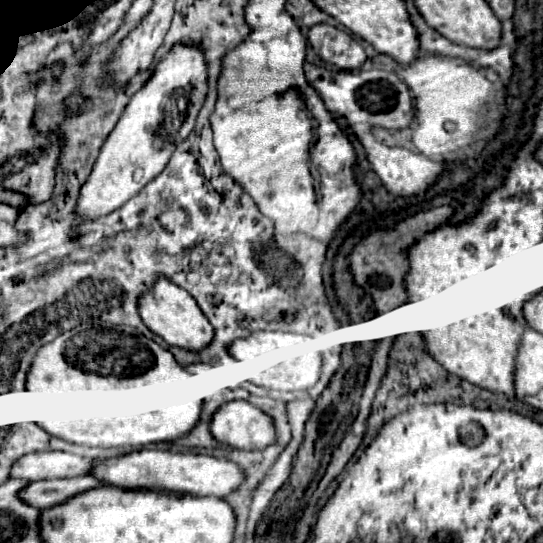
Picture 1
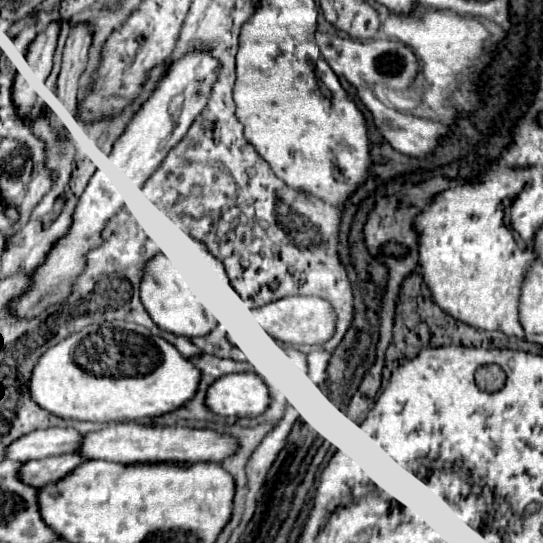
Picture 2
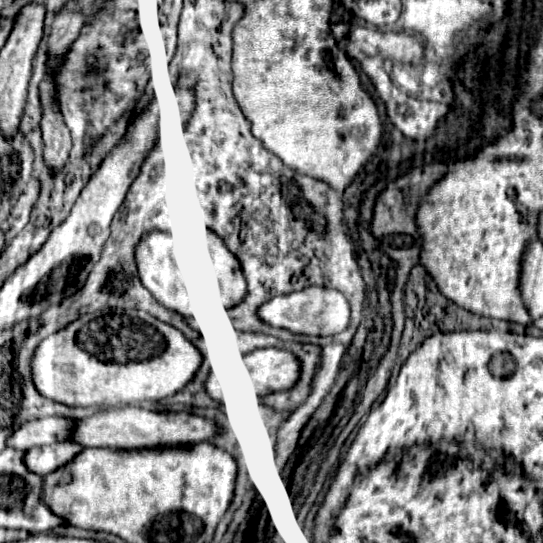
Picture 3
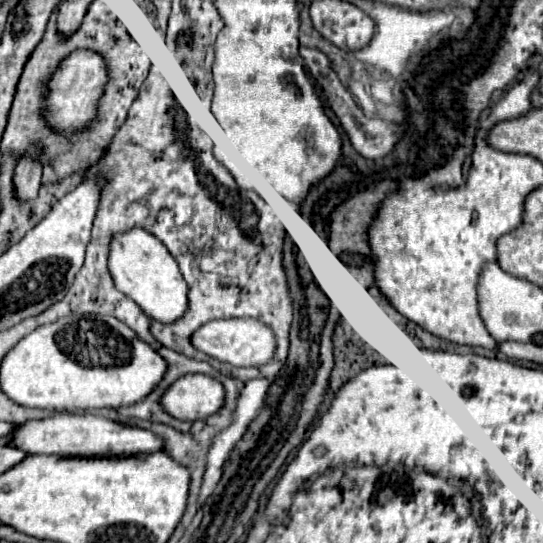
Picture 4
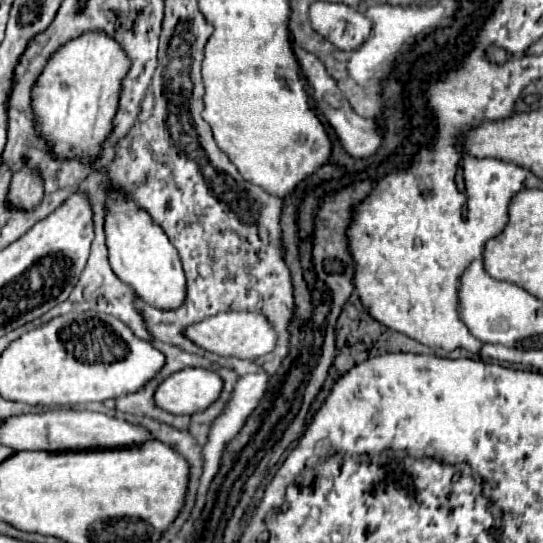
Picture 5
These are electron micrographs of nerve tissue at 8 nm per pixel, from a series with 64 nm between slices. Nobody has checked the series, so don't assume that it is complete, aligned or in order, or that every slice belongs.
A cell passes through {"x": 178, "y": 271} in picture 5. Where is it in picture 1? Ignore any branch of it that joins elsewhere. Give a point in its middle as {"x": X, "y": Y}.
{"x": 169, "y": 311}

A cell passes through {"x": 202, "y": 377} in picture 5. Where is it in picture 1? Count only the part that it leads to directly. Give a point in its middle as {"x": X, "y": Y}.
{"x": 240, "y": 425}

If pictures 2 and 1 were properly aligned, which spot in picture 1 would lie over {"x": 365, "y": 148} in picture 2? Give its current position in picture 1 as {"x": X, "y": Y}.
{"x": 343, "y": 174}

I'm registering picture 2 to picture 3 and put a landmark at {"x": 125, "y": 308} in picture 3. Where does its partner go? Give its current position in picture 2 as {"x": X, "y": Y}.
{"x": 118, "y": 321}

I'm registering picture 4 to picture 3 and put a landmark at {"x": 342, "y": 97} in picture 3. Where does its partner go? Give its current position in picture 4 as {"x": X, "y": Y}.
{"x": 308, "y": 119}

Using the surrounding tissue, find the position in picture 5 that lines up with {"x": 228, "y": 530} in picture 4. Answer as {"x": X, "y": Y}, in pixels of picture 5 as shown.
{"x": 236, "y": 524}

